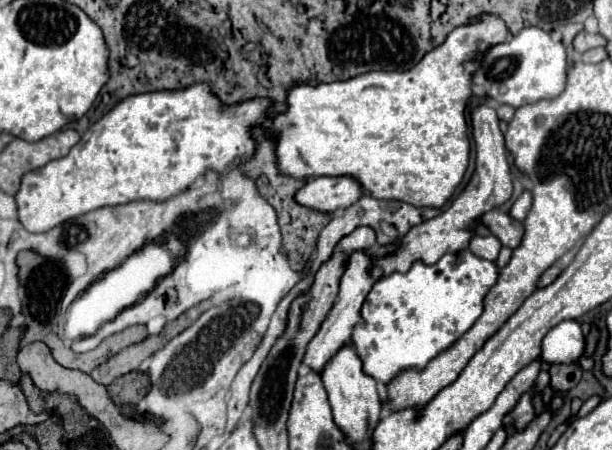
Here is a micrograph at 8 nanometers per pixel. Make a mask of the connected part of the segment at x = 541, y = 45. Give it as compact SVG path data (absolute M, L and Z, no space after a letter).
M527 27L527 29L519 31L517 35L513 35L509 41L491 47L485 53L481 69L473 77L473 83L483 87L487 91L489 99L493 99L497 103L507 103L507 105L517 109L517 107L527 105L527 103L559 97L559 93L563 93L565 83L567 83L567 69L569 69L569 65L567 65L567 53L565 53L563 43L553 41L551 35L539 27Z

